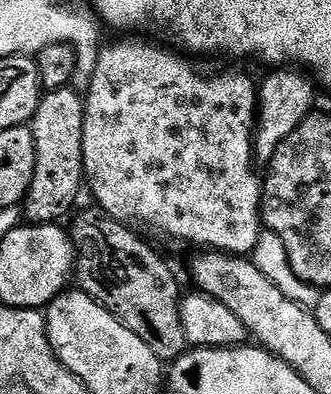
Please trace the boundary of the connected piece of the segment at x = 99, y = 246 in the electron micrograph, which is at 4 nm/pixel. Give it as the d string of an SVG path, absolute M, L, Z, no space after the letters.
M100 210L85 212L71 227L71 239L75 253L75 280L79 283L80 291L86 292L92 300L100 300L105 309L111 313L131 334L143 338L151 350L163 362L172 362L185 355L187 341L183 330L181 317L181 301L183 291L177 285L171 269L165 265L165 260L145 240L140 240L138 233L130 225L120 224Z

